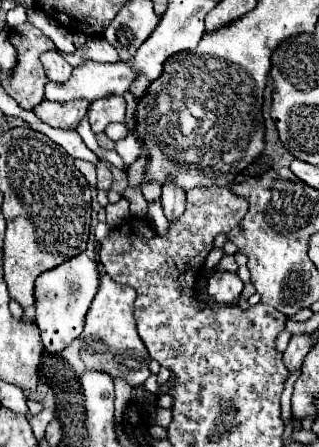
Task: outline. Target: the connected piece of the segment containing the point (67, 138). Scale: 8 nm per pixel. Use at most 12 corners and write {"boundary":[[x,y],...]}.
{"boundary":[[36,117],[26,121],[34,131],[46,133],[74,159],[98,163],[78,131],[42,125]]}

